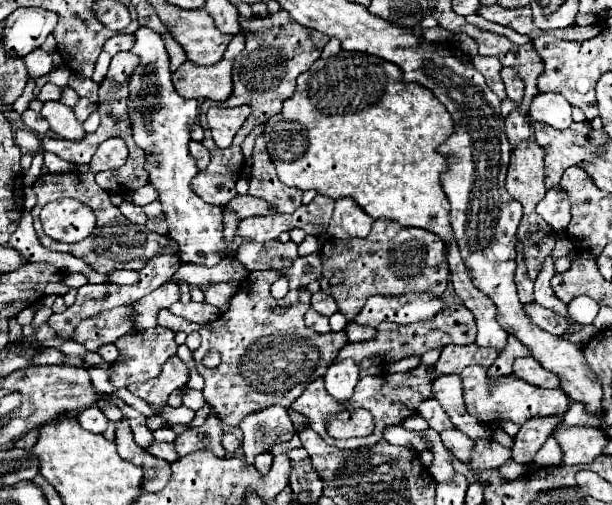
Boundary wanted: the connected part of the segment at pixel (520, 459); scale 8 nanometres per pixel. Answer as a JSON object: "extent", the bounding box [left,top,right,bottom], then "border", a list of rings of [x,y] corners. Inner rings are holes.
{"extent":[512,415,562,465],"border":[[[554,415],[550,419],[528,419],[518,435],[514,437],[514,447],[512,447],[512,459],[516,463],[528,465],[536,451],[542,447],[542,443],[554,433],[554,427],[562,421],[562,415]]]}

